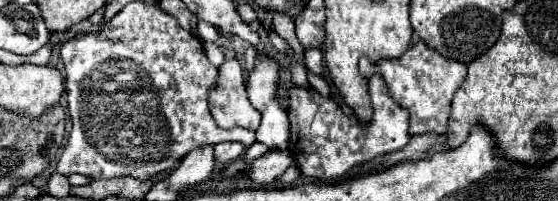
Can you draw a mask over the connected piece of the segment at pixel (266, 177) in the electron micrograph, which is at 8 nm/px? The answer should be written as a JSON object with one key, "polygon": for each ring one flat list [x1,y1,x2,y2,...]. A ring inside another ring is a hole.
{"polygon":[[268,151,260,159,254,159,252,167,248,169,248,179,258,185,266,185,276,181,288,167,292,165,290,151]]}

